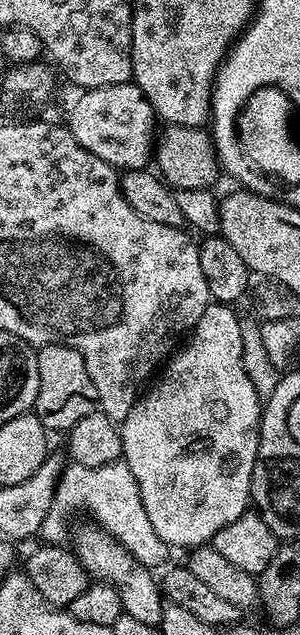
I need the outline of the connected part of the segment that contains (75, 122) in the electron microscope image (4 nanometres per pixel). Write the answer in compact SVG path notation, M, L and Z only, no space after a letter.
M132 81L86 90L69 114L67 128L87 152L118 171L144 170L155 150L155 115L143 92Z

